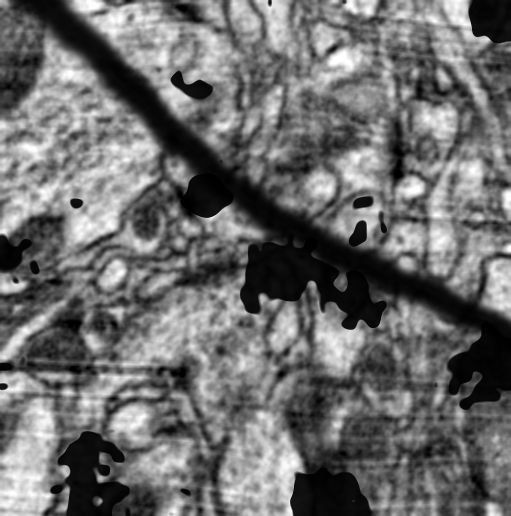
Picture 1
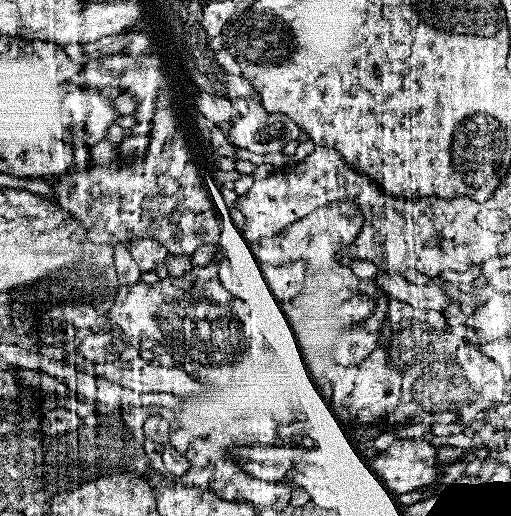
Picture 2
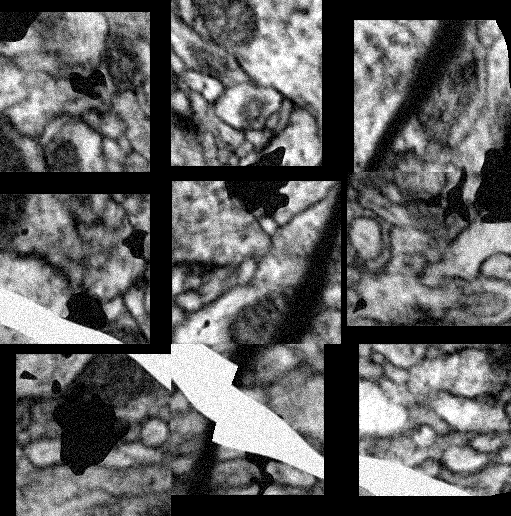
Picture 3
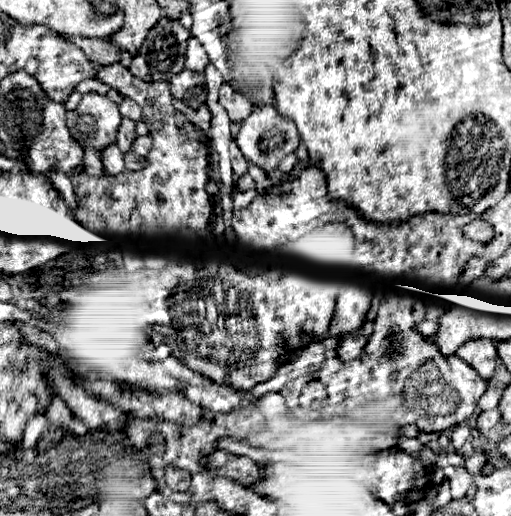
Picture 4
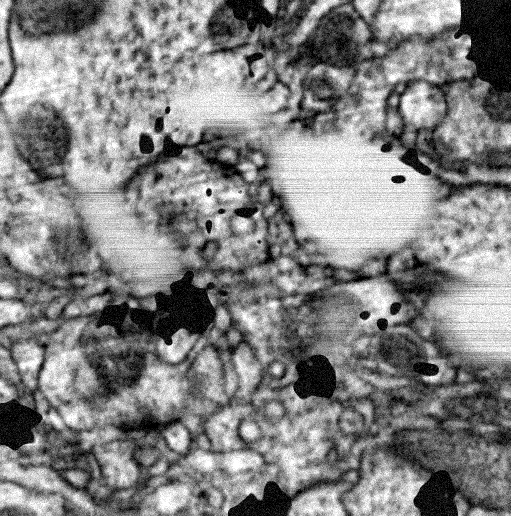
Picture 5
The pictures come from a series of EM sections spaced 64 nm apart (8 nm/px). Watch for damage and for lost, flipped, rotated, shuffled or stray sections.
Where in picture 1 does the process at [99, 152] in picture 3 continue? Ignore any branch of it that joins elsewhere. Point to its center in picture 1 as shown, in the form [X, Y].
[136, 424]

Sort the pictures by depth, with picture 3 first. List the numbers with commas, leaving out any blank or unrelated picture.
3, 4, 2, 1, 5

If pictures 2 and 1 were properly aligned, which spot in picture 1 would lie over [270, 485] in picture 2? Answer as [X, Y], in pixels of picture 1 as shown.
[466, 250]

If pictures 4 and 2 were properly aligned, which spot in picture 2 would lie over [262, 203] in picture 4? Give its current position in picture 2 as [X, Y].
[266, 183]

